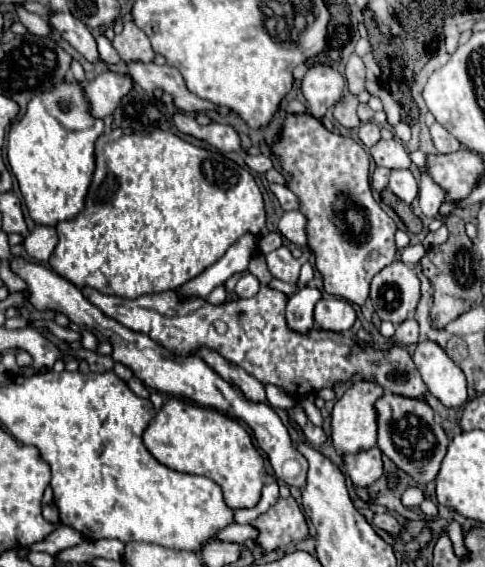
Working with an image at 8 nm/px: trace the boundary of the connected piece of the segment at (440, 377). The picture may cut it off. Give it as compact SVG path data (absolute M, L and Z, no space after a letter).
M419 341L413 353L421 379L431 395L435 395L445 407L459 409L467 401L467 383L463 371L447 357L445 349L435 341Z

